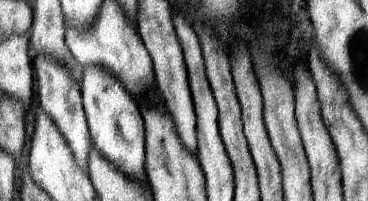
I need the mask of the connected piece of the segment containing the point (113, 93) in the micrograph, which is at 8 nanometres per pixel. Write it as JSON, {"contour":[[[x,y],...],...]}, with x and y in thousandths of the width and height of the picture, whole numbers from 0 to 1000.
{"contour":[[[234,328],[223,348],[220,478],[228,562],[245,647],[250,726],[272,771],[304,806],[348,886],[394,910],[394,642],[378,517],[345,468],[334,418],[280,333]]]}

